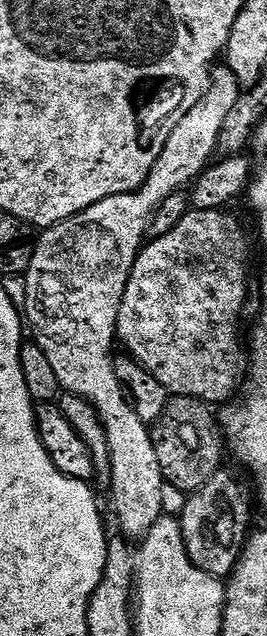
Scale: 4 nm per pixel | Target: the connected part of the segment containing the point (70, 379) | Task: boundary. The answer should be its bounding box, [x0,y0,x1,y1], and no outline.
[22,66,242,538]

